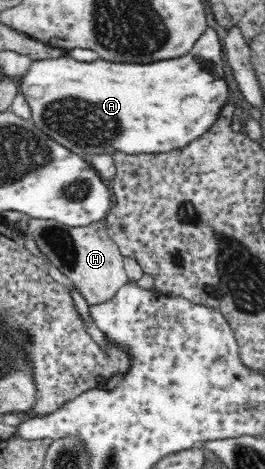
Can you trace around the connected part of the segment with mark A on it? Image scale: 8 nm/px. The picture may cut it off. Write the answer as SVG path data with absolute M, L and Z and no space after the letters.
M209 27L191 51L179 59L164 59L147 65L113 63L101 58L87 63L69 55L57 59L33 59L29 73L19 78L19 91L30 105L34 125L85 161L95 155L113 157L118 152L142 155L181 150L201 140L215 125L223 107L230 101L229 87L223 74L223 51L217 31Z

